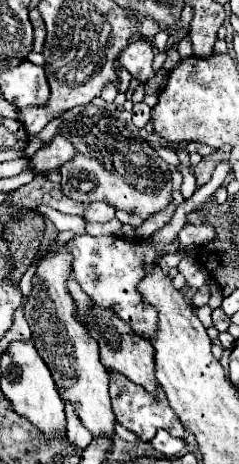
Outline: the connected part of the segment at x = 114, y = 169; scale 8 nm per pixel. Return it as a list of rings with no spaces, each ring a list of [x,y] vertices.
[[[86,105],[80,113],[66,117],[58,133],[78,149],[76,157],[62,165],[62,191],[70,199],[84,205],[106,201],[116,211],[140,215],[144,221],[170,207],[172,179],[168,163],[148,147],[128,111],[102,111],[96,105]]]

